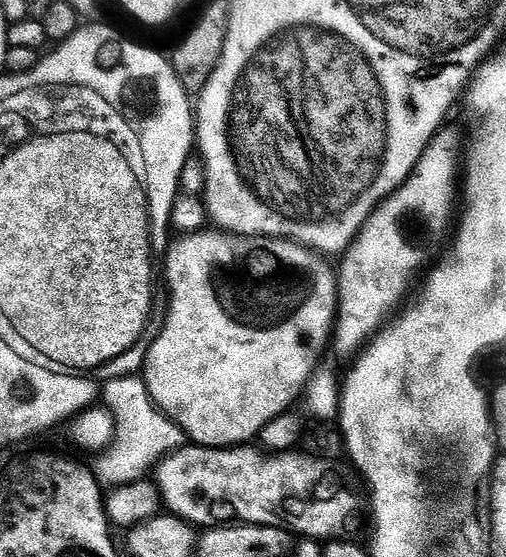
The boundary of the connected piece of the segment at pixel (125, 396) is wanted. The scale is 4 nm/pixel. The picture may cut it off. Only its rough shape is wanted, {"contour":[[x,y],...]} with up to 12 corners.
{"contour":[[138,375],[103,388],[127,474],[145,476],[183,429]]}

